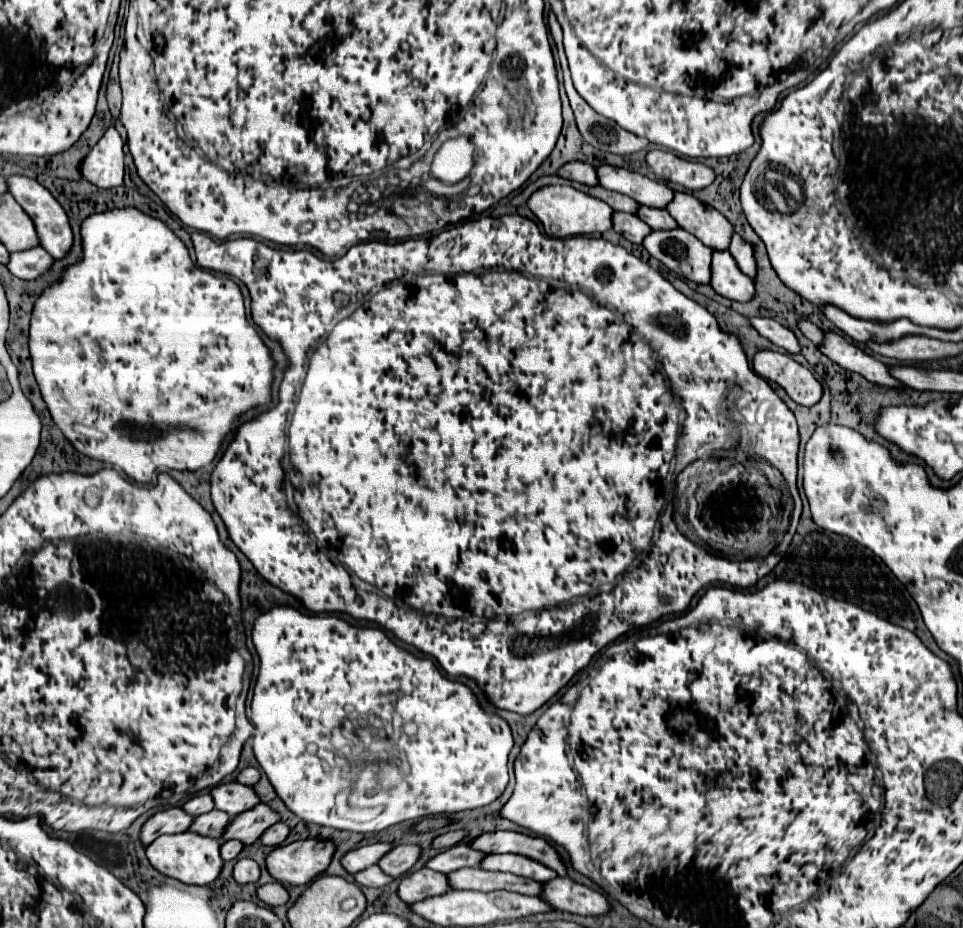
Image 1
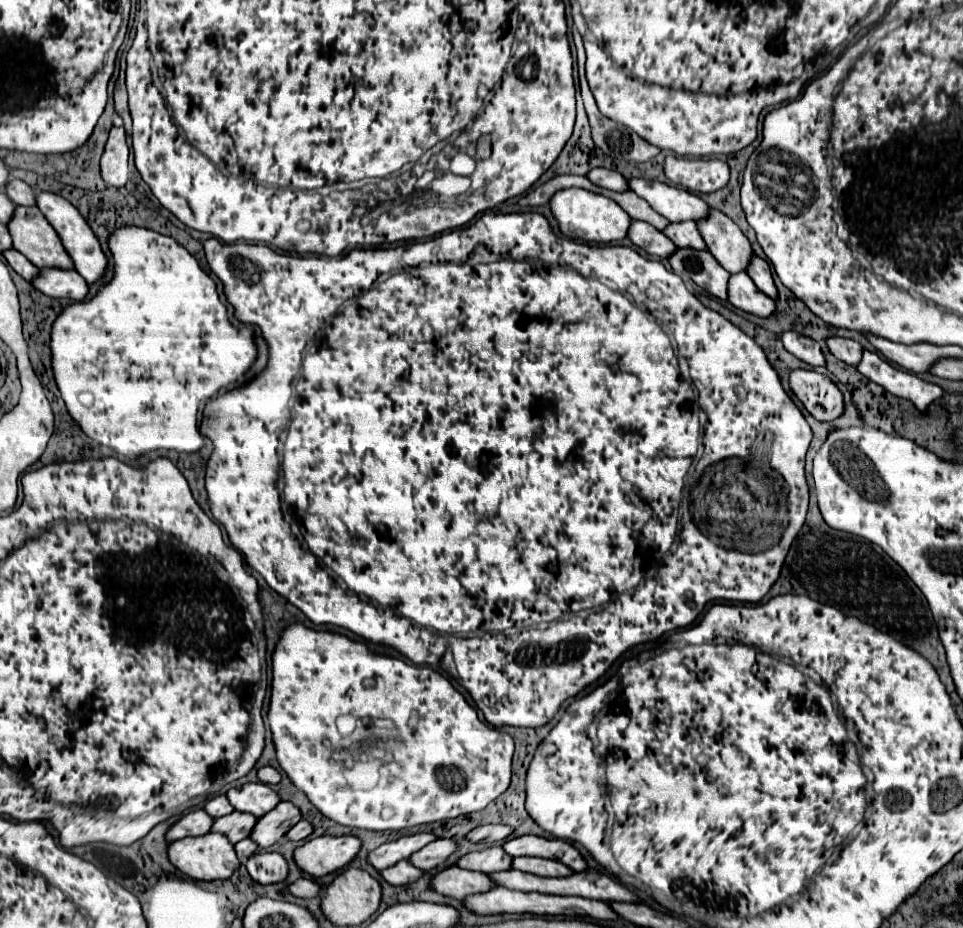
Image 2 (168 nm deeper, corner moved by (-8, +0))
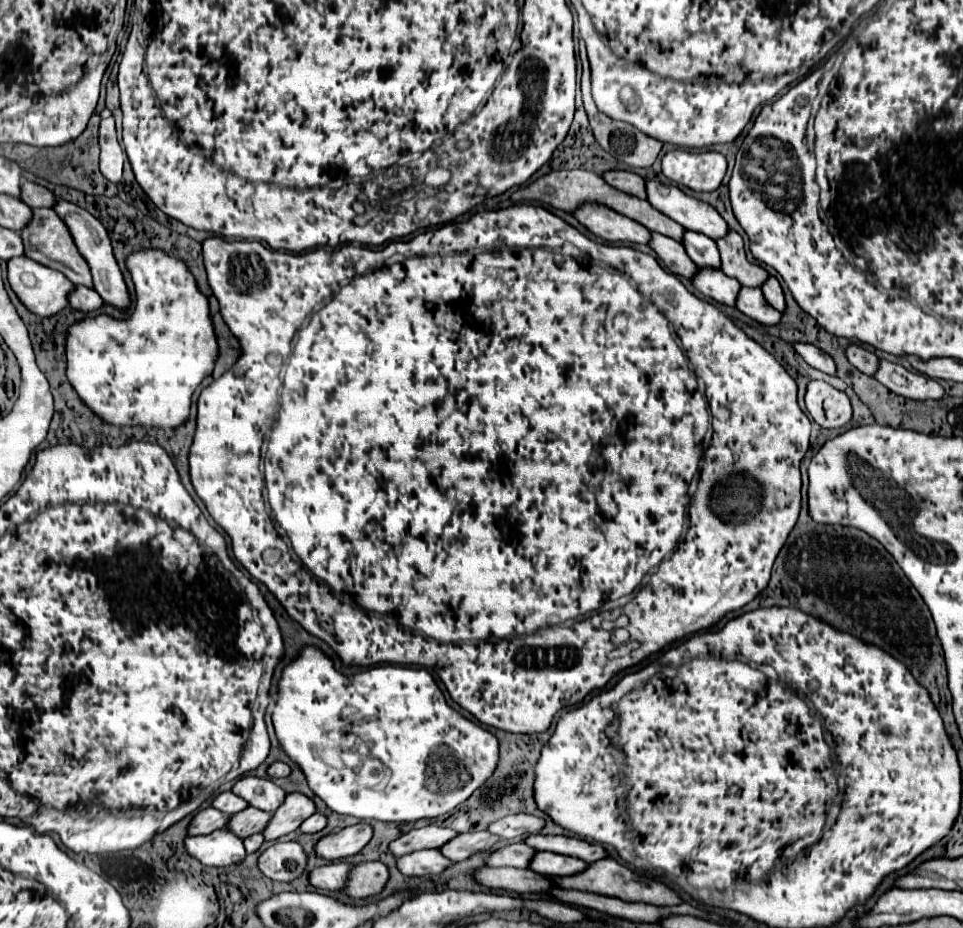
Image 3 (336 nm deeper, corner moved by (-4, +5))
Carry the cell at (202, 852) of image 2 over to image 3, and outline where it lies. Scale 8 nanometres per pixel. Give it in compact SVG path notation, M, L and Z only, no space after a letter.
M225 829L213 831L209 835L187 837L185 849L191 857L195 857L199 863L207 867L225 867L241 863L247 855L243 841Z

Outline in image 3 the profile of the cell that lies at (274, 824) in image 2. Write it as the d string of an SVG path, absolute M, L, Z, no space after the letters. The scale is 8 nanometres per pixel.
M289 793L281 803L281 807L271 815L271 821L263 831L265 841L275 841L295 831L313 813L315 813L315 805L309 797L301 793Z

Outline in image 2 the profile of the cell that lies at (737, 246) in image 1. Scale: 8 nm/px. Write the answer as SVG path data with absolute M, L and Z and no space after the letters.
M753 258L753 262L751 262L751 266L749 266L749 272L747 272L751 278L753 278L753 282L755 282L755 286L763 292L763 294L767 294L769 298L773 298L773 300L777 300L777 288L775 288L775 282L773 282L773 276L771 276L771 266L765 262L765 260L761 260L761 258Z

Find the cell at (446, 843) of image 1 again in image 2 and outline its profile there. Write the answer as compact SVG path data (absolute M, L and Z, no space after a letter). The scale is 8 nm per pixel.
M485 824L485 826L479 826L473 832L469 832L467 838L471 842L481 842L481 840L501 842L501 840L511 838L513 832L515 832L515 828L513 826L507 826L507 824Z

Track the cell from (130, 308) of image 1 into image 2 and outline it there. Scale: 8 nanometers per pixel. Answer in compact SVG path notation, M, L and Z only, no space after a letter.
M127 226L109 236L109 248L113 254L113 266L115 266L115 276L109 284L101 286L99 294L91 302L77 302L67 306L59 318L53 324L51 330L51 352L53 352L53 372L55 372L55 382L61 390L61 398L67 404L69 414L73 420L83 428L83 432L97 440L99 444L111 446L115 452L127 458L137 458L143 452L151 450L177 450L177 452L197 452L203 446L203 436L197 426L197 406L209 402L219 394L219 390L227 388L231 382L235 382L239 376L243 376L251 362L257 356L255 342L253 342L253 332L251 328L233 328L231 322L227 320L227 310L217 298L217 286L215 282L199 268L197 260L173 238L151 232L147 228L135 228Z

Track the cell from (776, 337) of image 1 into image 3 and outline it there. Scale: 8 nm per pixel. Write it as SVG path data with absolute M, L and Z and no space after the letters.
M795 343L793 347L795 347L795 351L797 351L811 367L815 367L815 369L819 369L819 371L823 371L823 373L835 375L835 363L833 363L833 359L831 359L825 351L821 351L819 347L815 347L815 345L811 345L811 343Z

